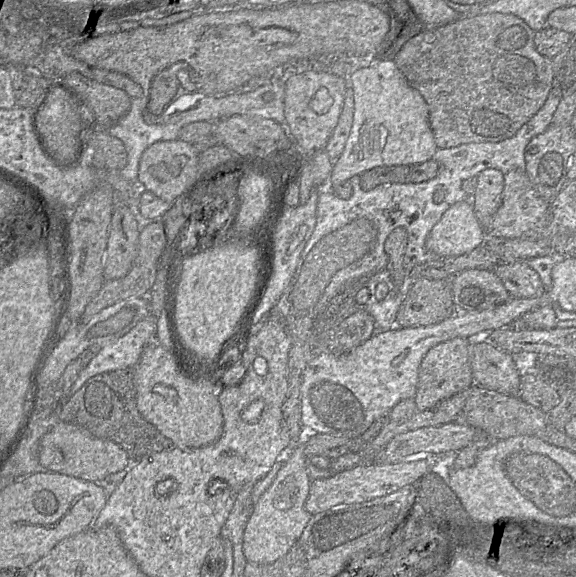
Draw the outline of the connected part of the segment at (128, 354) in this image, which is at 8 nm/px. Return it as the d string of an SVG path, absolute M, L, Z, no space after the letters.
M149 304L149 314L146 317L140 320L129 332L127 332L124 336L119 338L117 341L101 348L100 351L97 353L97 355L90 361L90 363L80 371L80 373L77 376L77 379L75 380L75 382L70 388L69 396L76 393L88 379L94 377L95 375L108 372L108 371L135 367L135 365L138 363L141 357L144 347L149 342L154 340L156 330L157 330L157 317L150 314L150 304Z

